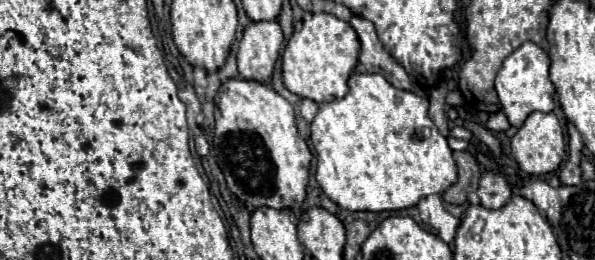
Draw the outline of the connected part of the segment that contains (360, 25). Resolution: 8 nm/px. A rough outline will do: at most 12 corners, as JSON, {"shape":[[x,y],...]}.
{"shape":[[350,20],[360,38],[360,62],[392,86],[410,90],[412,78],[382,48],[374,24]]}

